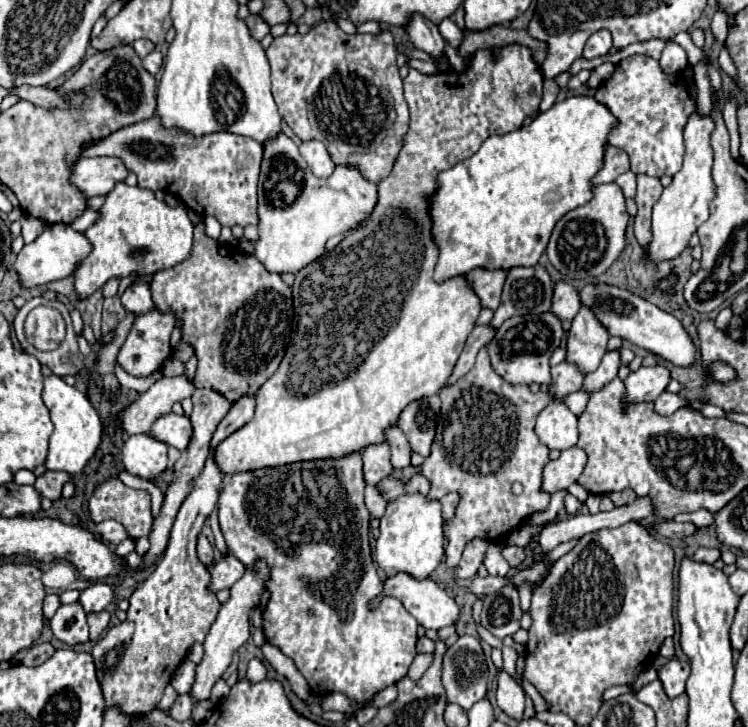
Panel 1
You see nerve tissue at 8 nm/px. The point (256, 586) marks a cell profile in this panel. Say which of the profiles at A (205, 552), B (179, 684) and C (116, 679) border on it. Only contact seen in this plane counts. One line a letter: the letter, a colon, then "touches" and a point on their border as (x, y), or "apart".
A: apart
B: touches (194, 678)
C: touches (212, 622)

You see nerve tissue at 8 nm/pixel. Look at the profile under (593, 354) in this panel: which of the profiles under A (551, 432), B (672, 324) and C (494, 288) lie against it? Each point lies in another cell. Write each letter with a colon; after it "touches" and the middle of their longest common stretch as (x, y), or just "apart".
A: apart
B: touches (598, 318)
C: apart

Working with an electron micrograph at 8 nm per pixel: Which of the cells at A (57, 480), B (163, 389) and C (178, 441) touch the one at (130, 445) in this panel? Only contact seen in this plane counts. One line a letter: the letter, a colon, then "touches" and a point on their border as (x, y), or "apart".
A: apart
B: touches (137, 433)
C: touches (157, 439)

